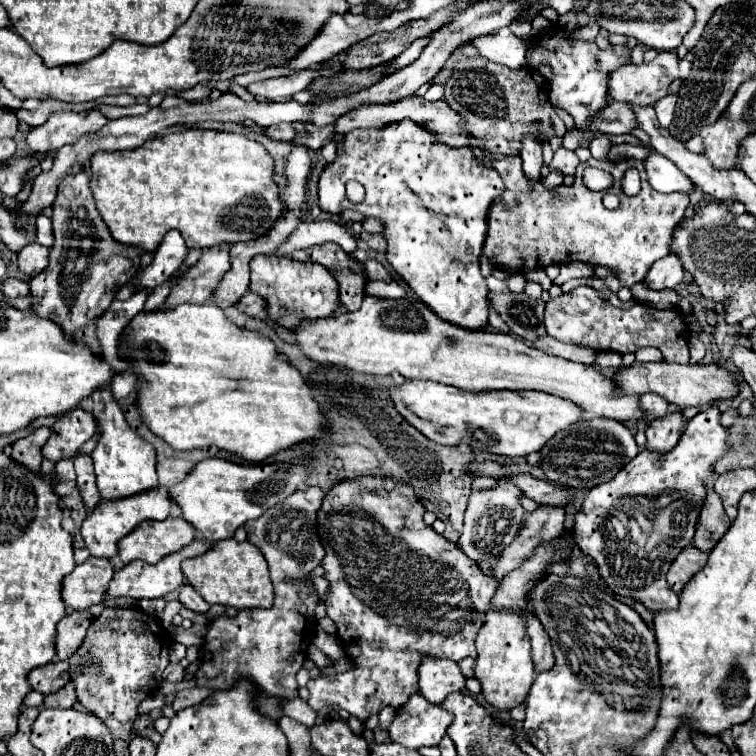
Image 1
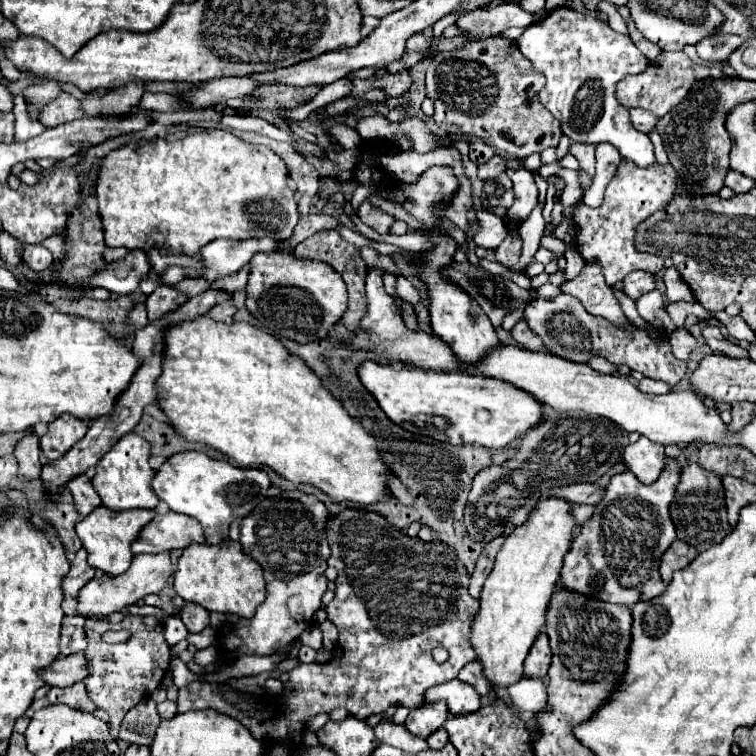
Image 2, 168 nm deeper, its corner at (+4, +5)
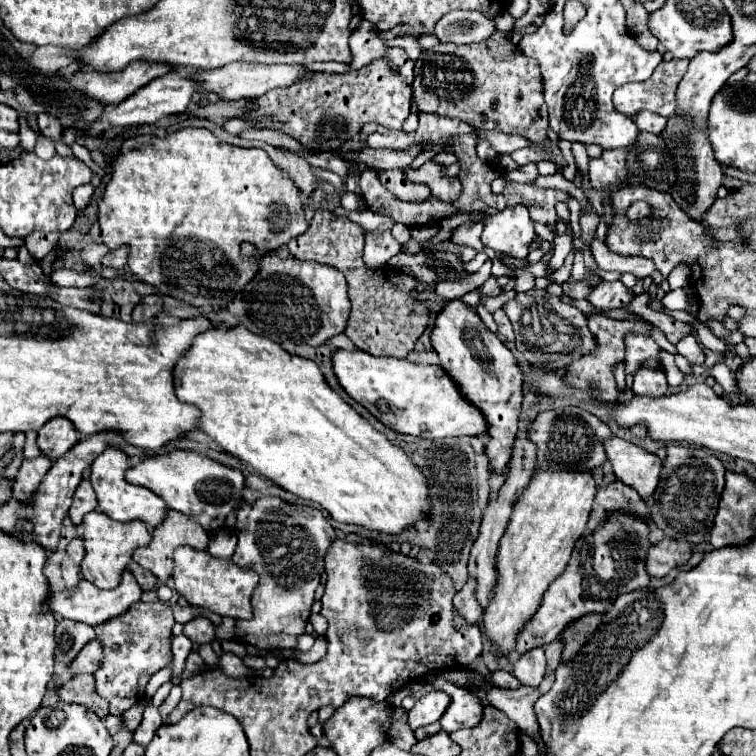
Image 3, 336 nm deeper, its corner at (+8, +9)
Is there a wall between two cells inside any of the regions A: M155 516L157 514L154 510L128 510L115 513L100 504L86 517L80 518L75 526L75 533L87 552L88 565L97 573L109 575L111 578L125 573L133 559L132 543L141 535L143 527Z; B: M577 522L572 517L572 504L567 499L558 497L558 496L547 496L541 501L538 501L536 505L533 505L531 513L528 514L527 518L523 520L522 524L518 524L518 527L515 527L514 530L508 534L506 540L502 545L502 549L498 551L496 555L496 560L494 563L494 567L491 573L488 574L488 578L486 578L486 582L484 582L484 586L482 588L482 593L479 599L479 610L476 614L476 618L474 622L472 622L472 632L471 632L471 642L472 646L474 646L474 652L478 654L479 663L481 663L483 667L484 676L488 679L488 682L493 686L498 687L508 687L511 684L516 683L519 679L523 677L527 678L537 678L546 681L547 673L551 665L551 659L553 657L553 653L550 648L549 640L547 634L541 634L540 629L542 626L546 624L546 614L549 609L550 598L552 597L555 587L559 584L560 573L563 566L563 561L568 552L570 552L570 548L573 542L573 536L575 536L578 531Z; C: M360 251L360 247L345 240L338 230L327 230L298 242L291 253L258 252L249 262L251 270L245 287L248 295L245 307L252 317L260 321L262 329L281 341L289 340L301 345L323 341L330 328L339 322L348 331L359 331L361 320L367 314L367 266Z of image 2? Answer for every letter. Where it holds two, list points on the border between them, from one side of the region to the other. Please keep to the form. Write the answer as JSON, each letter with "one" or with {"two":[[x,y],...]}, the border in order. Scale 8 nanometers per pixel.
{"A":"one","B":{"two":[[541,634],[531,645],[523,660],[523,676]]},"C":{"two":[[292,254],[327,262],[341,276],[348,295],[347,306],[341,316],[341,321]]}}

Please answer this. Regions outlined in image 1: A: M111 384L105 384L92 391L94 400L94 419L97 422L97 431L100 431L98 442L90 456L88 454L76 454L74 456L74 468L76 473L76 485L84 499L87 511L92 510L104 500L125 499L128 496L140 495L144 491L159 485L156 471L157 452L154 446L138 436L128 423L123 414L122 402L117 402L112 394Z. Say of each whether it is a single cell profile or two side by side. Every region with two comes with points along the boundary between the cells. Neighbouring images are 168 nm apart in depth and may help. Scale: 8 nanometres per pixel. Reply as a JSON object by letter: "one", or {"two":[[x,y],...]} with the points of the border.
{"A":{"two":[[90,455],[94,479],[101,498]]}}

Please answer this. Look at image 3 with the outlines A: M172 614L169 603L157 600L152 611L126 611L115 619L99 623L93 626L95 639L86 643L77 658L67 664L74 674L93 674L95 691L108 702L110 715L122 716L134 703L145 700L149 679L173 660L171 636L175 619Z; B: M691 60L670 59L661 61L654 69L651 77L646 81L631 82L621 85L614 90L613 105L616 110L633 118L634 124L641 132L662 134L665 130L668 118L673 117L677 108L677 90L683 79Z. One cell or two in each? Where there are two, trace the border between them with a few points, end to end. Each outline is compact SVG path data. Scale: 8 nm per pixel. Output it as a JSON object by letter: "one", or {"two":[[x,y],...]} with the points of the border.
{"A":{"two":[[95,637],[100,643],[102,658],[94,673]]},"B":{"two":[[633,117],[639,110],[646,109],[662,114],[667,118]]}}

